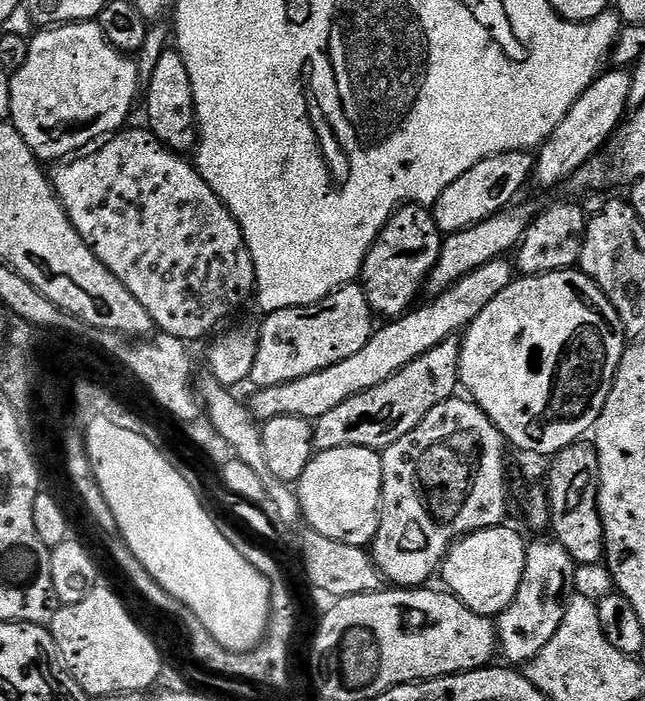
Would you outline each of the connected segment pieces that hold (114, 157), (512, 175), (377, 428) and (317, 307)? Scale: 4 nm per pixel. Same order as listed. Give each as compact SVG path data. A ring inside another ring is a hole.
M141 127L142 129L131 128L121 130L111 138L105 139L95 149L97 152L93 156L80 154L67 162L57 163L53 167L56 169L51 169L50 172L52 189L54 189L56 196L62 202L74 230L78 230L78 234L82 234L86 246L90 246L92 253L107 266L110 274L114 274L114 278L118 278L118 282L122 282L122 286L126 286L126 290L130 290L130 294L134 294L134 298L138 298L138 302L142 302L142 307L145 308L146 314L150 314L153 325L157 329L161 328L165 337L173 336L185 342L200 340L203 336L208 335L208 337L211 337L217 331L215 328L227 316L234 315L251 296L253 299L256 292L256 271L254 270L254 262L250 258L250 250L246 246L244 235L238 226L238 222L232 217L228 207L218 198L218 194L214 194L214 190L210 190L210 186L200 177L195 167L189 161L187 164L184 161L187 159L183 155L173 152L171 148L167 148L151 130L145 130L143 127Z
M531 151L503 152L478 162L478 166L470 166L462 178L454 178L454 182L450 182L436 199L434 215L437 226L441 233L451 234L489 220L497 212L507 209L515 201L512 199L523 190L524 183L531 181L533 176L534 156Z
M453 338L434 346L426 354L414 358L410 366L398 370L382 386L374 386L362 394L354 394L342 406L334 406L334 410L322 414L313 423L316 452L334 450L342 446L362 446L383 450L389 448L398 438L410 434L414 426L434 410L442 402L453 399L457 395L460 384L460 345L459 339Z
M356 282L344 285L317 304L308 304L305 308L283 308L267 313L263 319L264 325L258 328L258 350L254 354L254 370L250 377L250 384L256 390L282 386L298 378L306 378L306 374L318 374L334 366L334 362L342 362L342 358L358 354L374 331L372 307L368 304L363 287Z

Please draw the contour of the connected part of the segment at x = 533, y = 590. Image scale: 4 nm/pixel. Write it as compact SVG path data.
M549 538L536 540L533 544L531 541L527 549L518 594L514 594L510 606L496 620L499 655L504 655L508 659L505 661L512 666L526 666L536 657L538 650L554 638L558 626L562 626L562 618L566 618L566 606L576 590L574 574L578 565L559 540Z

